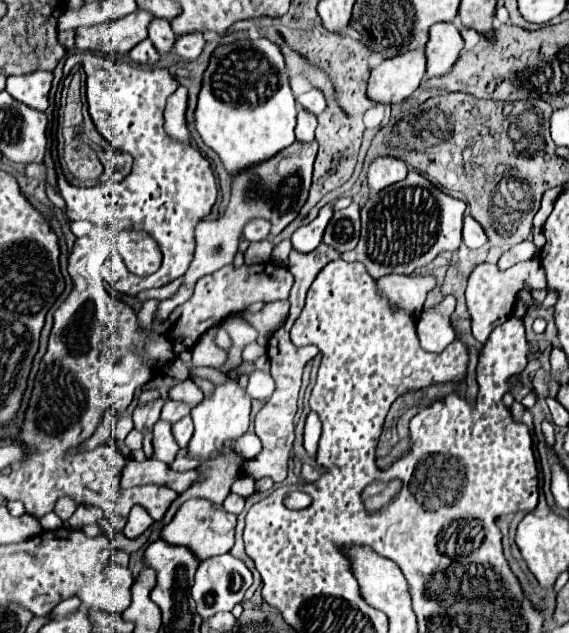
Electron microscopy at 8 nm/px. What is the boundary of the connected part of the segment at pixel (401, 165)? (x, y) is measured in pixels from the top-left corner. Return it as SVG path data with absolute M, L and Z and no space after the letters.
M380 157L370 165L368 171L368 187L370 195L376 195L378 191L386 189L388 185L394 185L408 175L408 165L394 157Z

